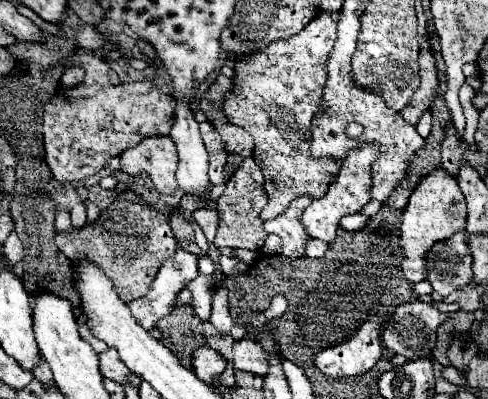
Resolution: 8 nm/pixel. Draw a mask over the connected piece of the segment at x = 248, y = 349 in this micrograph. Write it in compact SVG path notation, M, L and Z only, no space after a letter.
M239 340L233 344L233 362L237 370L245 370L245 372L253 372L259 376L267 376L267 352L263 352L263 348L259 348L259 344L255 344L255 340Z

